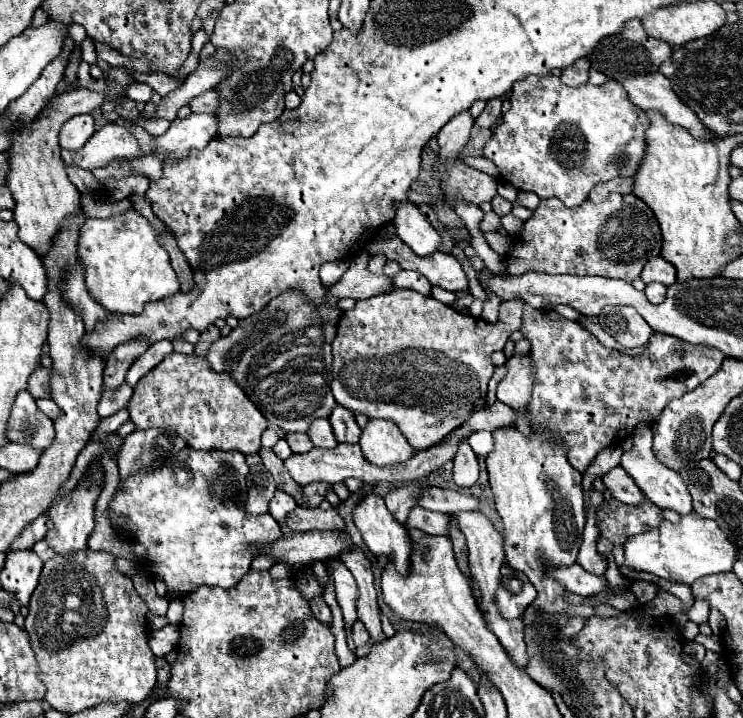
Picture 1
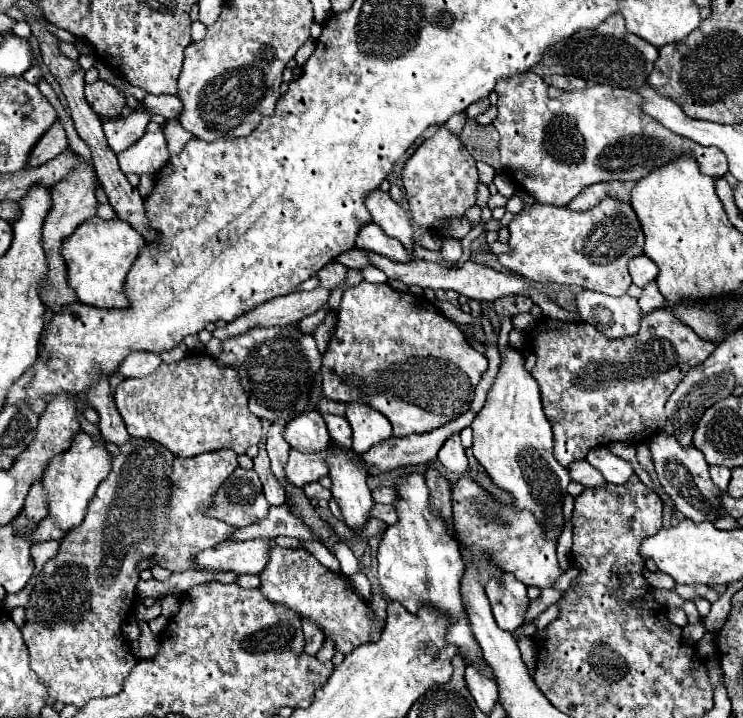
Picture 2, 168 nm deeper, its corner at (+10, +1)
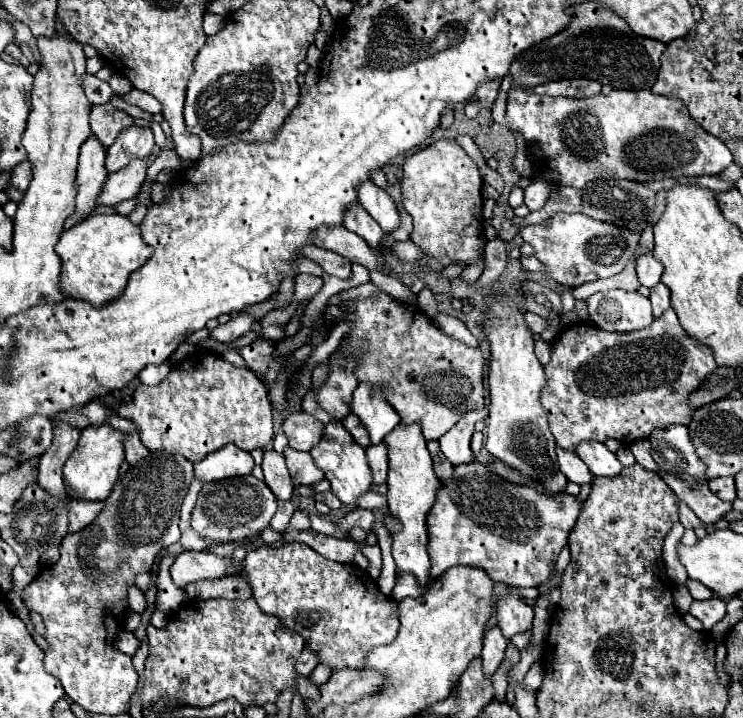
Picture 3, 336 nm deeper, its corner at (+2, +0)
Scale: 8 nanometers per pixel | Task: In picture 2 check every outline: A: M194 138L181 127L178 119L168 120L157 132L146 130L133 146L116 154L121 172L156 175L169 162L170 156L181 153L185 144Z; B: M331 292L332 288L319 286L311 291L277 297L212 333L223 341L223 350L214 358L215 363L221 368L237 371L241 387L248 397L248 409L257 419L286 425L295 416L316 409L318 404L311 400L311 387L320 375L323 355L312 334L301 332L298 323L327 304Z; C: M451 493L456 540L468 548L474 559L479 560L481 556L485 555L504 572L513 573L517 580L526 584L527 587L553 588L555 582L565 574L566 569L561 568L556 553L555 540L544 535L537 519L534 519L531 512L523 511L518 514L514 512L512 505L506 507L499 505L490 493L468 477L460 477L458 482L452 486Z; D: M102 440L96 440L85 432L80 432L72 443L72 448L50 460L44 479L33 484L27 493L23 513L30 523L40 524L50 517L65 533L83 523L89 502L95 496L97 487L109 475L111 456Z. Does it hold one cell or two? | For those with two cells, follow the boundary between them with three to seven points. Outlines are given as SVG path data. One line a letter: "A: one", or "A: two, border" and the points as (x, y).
A: two, border (163, 128), (167, 142), (170, 155)
B: two, border (297, 323), (250, 327), (237, 335), (227, 337), (223, 341)
C: one
D: two, border (41, 481), (45, 499), (48, 516)

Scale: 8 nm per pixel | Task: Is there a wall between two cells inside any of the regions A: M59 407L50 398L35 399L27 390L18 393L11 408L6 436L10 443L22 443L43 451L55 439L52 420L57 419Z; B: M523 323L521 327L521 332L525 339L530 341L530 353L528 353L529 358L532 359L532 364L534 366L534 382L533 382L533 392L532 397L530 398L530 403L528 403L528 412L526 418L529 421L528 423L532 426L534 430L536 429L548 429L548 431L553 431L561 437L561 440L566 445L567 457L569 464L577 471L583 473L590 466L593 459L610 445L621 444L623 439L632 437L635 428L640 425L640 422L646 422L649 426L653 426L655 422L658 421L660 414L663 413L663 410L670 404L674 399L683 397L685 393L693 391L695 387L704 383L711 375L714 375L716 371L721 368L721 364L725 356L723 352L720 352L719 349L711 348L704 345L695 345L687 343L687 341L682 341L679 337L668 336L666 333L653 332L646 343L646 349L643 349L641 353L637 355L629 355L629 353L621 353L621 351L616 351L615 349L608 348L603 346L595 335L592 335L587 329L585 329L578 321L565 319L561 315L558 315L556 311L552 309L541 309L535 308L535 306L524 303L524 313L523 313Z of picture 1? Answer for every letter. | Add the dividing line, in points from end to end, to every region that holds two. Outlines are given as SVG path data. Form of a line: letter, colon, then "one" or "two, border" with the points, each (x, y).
A: two, border (36, 399), (36, 406), (52, 419)
B: one

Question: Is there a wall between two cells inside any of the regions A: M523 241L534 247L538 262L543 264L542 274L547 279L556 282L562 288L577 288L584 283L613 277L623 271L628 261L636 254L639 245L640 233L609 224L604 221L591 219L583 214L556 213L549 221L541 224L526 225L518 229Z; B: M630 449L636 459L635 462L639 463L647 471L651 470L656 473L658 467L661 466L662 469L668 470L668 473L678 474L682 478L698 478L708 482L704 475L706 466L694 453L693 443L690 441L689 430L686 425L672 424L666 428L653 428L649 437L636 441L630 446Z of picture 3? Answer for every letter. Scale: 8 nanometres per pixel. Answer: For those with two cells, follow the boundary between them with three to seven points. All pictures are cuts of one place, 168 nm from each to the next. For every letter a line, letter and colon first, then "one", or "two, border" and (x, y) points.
A: one
B: two, border (645, 438), (650, 443), (651, 457), (658, 466)

